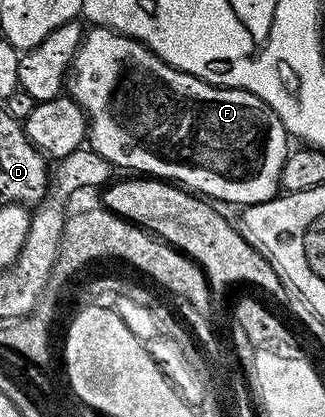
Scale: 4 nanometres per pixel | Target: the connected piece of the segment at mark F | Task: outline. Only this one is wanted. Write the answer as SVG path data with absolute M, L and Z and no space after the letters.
M91 26L83 34L78 50L75 51L73 59L70 60L68 74L64 79L64 87L71 99L78 103L88 120L88 147L95 151L98 156L115 168L127 167L130 173L145 173L150 177L157 177L167 181L173 181L199 196L210 201L223 199L226 203L239 203L239 208L248 209L254 203L263 203L275 198L279 194L282 181L282 166L288 154L288 136L286 127L276 117L276 113L260 97L248 93L239 87L217 87L211 83L206 83L202 79L197 79L194 75L184 73L172 65L168 65L164 60L151 51L150 48L139 41L131 39L129 35L121 35L119 31L112 31L109 27Z

